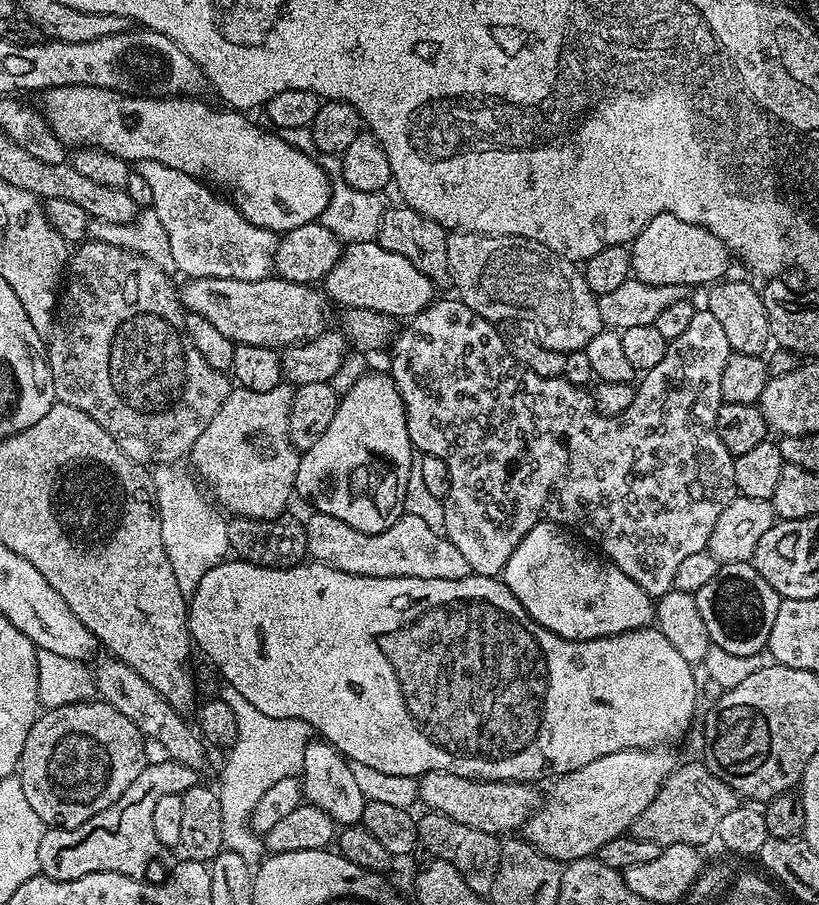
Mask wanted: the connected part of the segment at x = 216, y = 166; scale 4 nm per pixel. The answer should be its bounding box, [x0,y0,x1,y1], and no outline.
[38,84,333,234]

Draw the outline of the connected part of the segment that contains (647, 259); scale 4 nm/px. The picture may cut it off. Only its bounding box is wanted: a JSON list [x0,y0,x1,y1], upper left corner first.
[630,212,728,289]

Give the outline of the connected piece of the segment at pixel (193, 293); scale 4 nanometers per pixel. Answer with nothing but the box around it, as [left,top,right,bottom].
[178,274,330,350]

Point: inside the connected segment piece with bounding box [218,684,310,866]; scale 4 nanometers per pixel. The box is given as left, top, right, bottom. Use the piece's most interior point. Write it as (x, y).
(267, 749)

